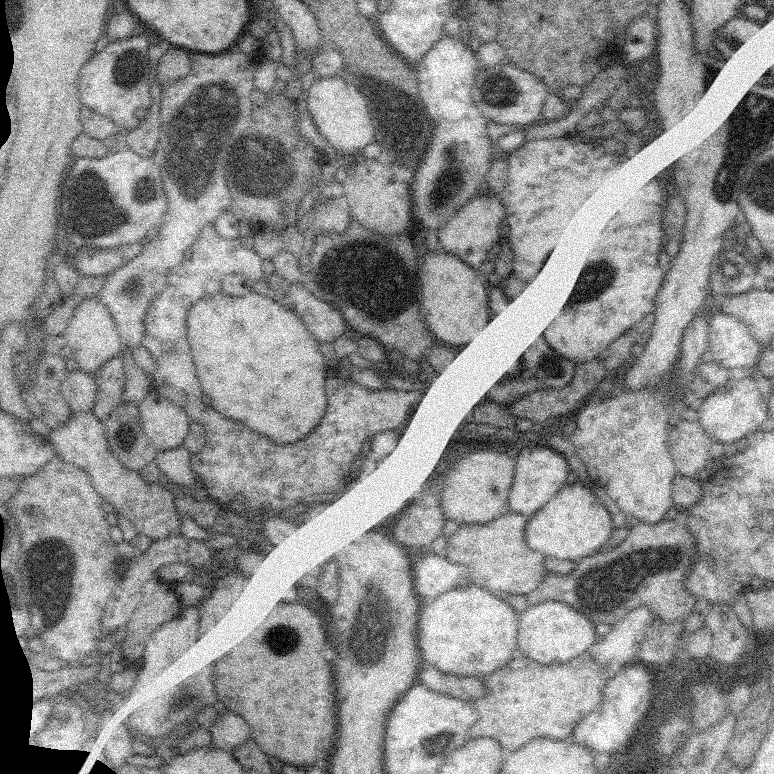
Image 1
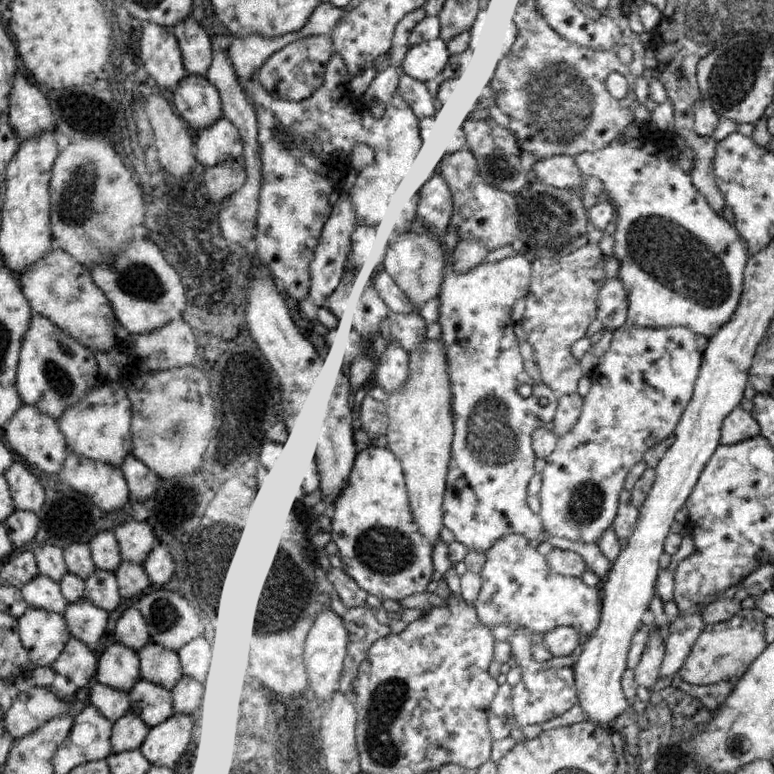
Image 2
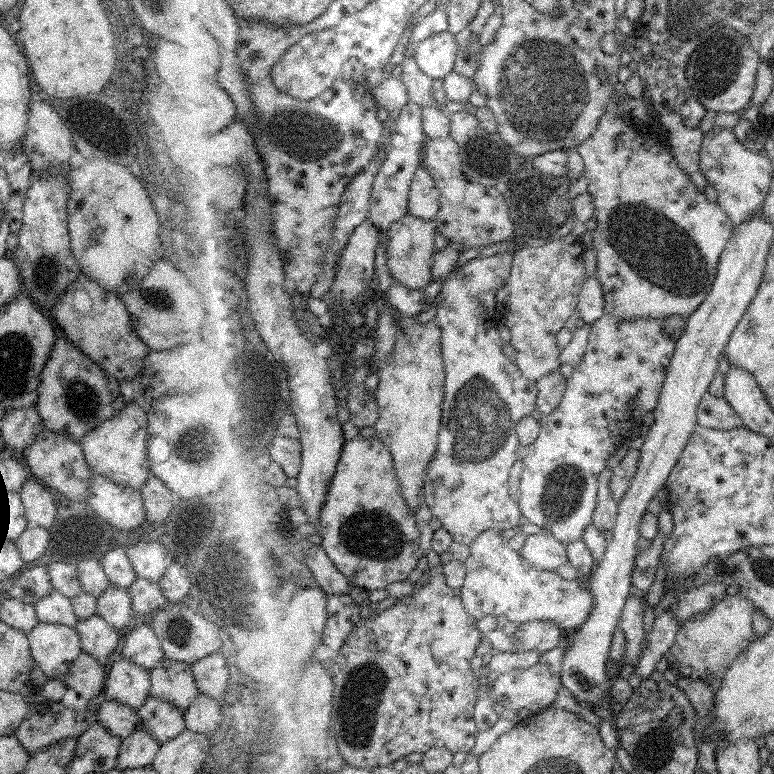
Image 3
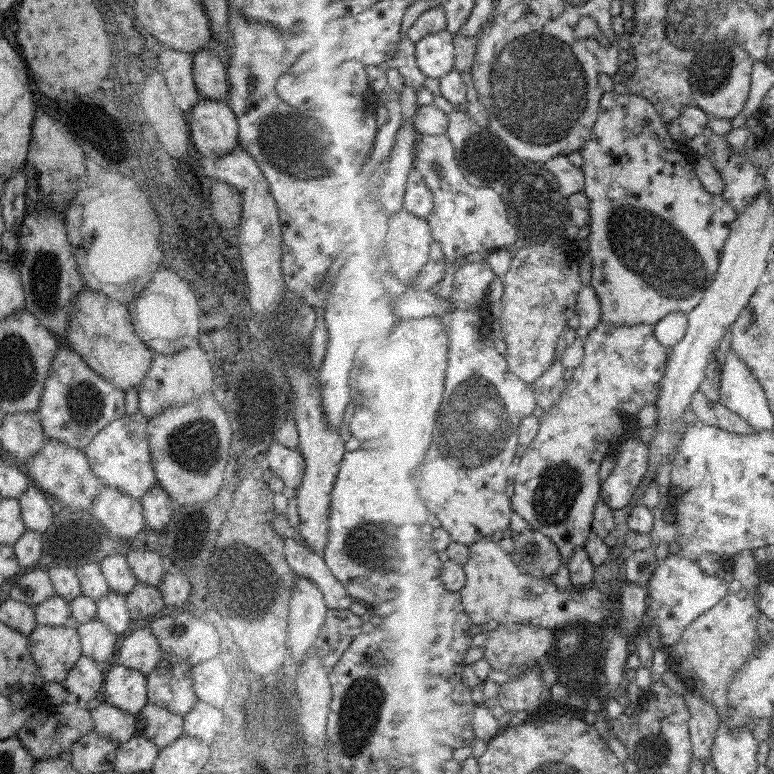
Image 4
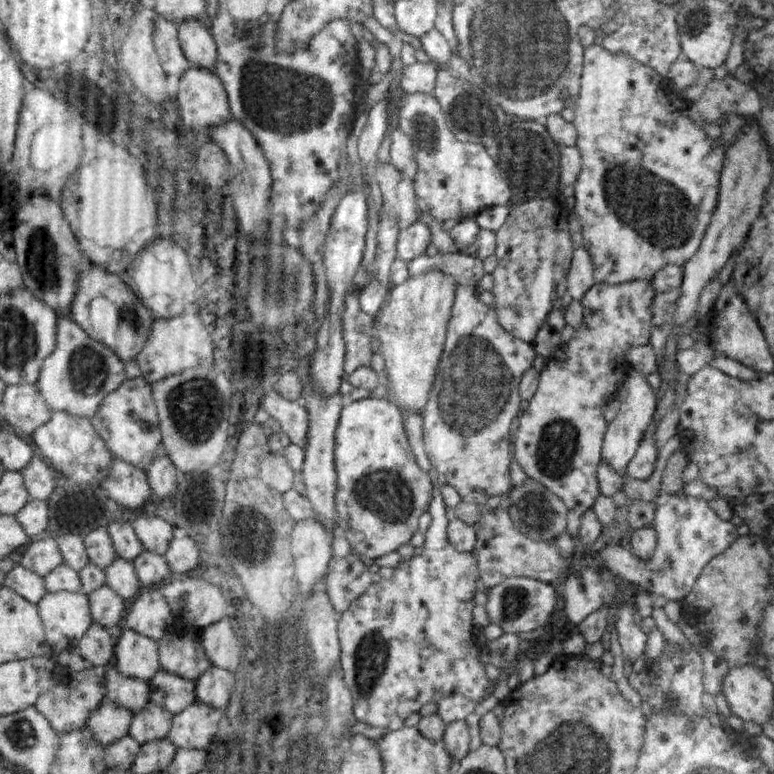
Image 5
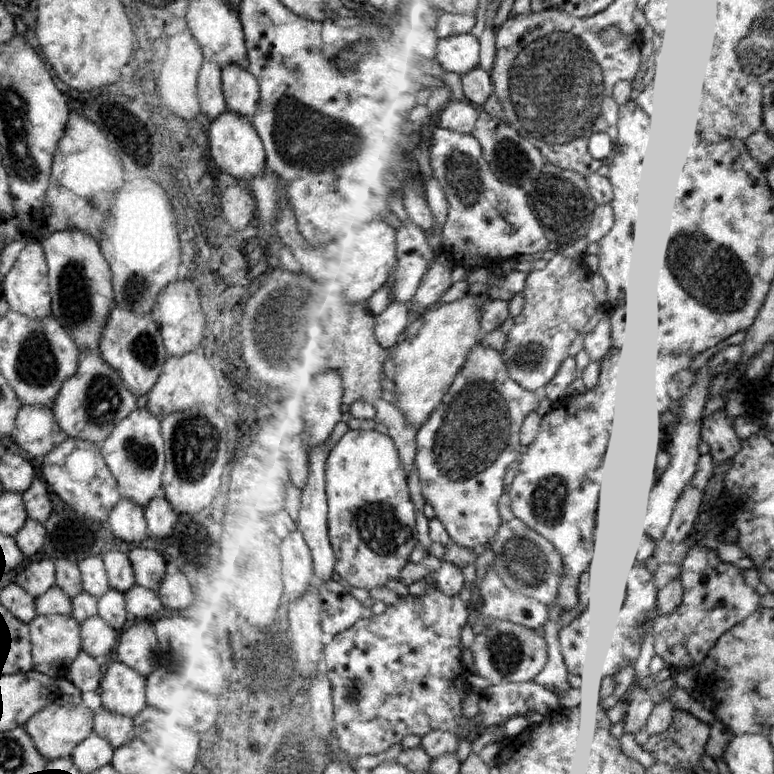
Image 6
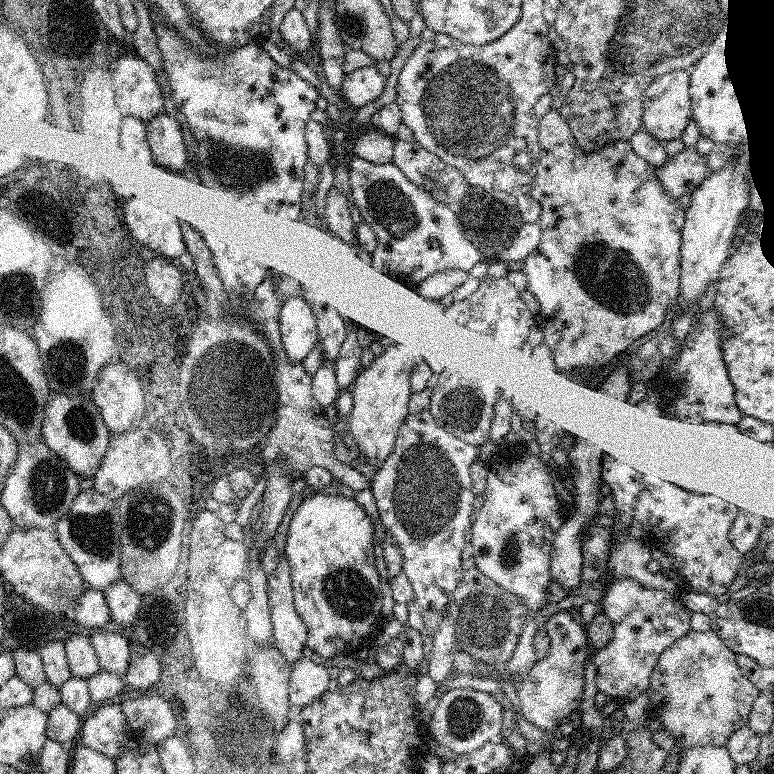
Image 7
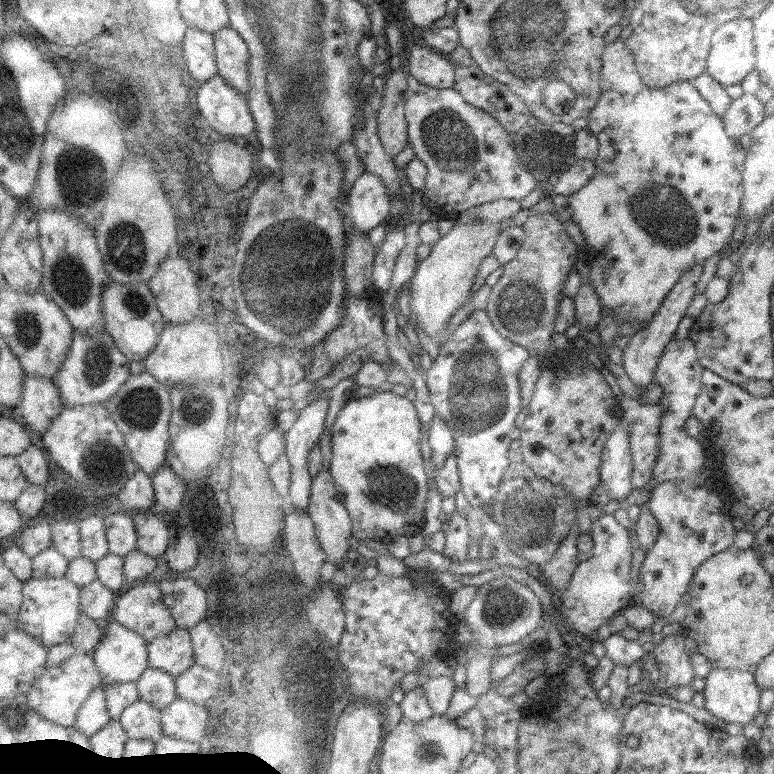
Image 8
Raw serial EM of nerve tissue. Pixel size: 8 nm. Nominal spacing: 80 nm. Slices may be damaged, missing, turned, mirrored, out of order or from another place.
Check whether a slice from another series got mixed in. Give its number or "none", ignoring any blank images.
1

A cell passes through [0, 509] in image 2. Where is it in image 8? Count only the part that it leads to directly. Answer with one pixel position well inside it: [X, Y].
[6, 482]

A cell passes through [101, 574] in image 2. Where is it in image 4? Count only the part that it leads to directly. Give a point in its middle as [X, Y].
[113, 610]

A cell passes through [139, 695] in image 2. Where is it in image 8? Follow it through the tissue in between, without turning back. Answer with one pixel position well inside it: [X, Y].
[159, 688]

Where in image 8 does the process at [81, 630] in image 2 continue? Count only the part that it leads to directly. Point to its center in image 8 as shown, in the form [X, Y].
[97, 601]

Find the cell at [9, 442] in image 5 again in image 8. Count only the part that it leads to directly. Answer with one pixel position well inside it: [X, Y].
[11, 439]

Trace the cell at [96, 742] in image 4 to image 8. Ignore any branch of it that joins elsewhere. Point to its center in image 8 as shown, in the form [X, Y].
[95, 716]

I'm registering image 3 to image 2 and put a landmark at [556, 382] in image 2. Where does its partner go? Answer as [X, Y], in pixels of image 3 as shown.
[541, 370]

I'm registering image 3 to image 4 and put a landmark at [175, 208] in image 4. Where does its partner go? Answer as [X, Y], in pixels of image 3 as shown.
[177, 209]

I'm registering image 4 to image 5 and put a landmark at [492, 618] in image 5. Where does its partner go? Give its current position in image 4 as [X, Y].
[478, 661]

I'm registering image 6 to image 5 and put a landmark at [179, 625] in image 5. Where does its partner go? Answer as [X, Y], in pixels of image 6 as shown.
[169, 656]

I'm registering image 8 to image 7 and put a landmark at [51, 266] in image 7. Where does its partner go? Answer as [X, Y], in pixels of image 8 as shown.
[117, 144]

